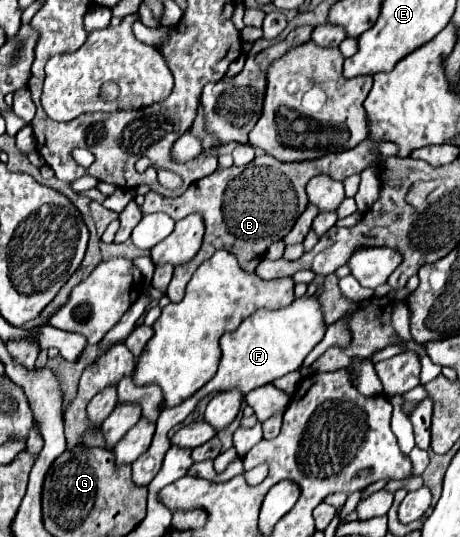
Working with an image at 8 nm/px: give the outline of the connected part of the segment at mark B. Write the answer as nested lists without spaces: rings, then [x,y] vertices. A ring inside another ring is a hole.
[[[370,137],[364,139],[356,149],[348,149],[344,153],[332,153],[328,157],[320,157],[316,161],[300,161],[300,163],[282,163],[274,159],[272,155],[260,155],[254,157],[250,165],[242,167],[230,167],[230,169],[216,169],[212,175],[192,183],[188,191],[180,197],[168,199],[162,197],[154,191],[146,193],[146,201],[142,205],[142,215],[146,211],[164,211],[172,219],[182,219],[190,213],[200,213],[204,223],[206,223],[206,233],[204,233],[204,243],[196,257],[188,261],[182,267],[174,269],[174,277],[168,285],[166,295],[170,297],[172,303],[182,301],[186,283],[194,275],[194,271],[214,255],[218,249],[226,249],[236,255],[240,267],[246,273],[254,273],[258,263],[264,259],[266,249],[274,243],[286,237],[300,217],[304,213],[306,205],[306,183],[316,177],[316,175],[328,175],[332,179],[344,181],[346,177],[354,173],[362,173],[368,167],[368,161],[372,157],[378,157],[378,149],[374,149],[378,141],[372,141]],[[292,187],[296,195],[292,195]]]

